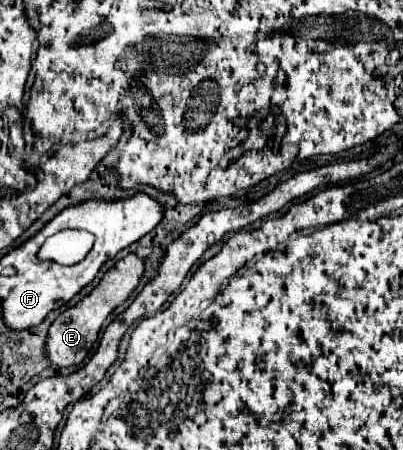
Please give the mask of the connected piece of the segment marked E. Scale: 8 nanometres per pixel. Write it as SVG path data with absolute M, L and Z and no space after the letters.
M128 253L122 261L118 261L110 271L104 273L100 283L94 287L94 291L88 297L84 297L78 305L66 309L62 315L56 317L56 321L52 323L48 331L48 339L46 339L46 353L52 365L72 367L72 365L80 365L86 359L88 351L98 339L98 331L104 319L130 297L130 293L138 287L144 275L144 269L146 269L146 259L136 253Z

